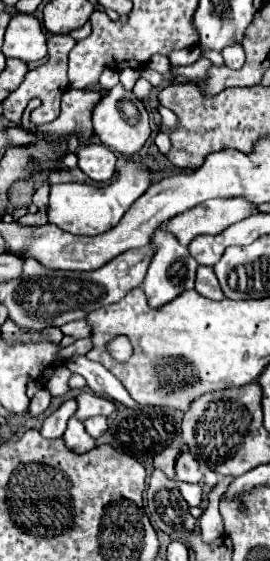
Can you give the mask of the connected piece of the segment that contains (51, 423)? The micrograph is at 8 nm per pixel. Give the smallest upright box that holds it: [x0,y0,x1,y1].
[40,398,78,438]

